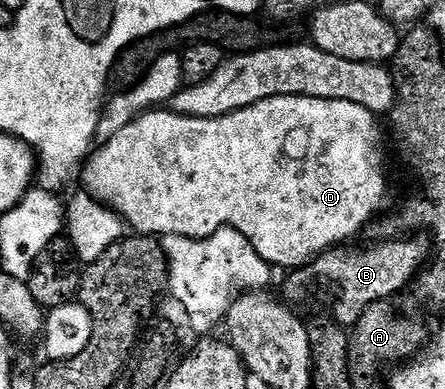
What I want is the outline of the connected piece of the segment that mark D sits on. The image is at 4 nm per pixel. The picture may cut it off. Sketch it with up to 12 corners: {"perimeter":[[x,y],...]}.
{"perimeter":[[363,104],[144,111],[94,199],[294,270],[382,210]]}

